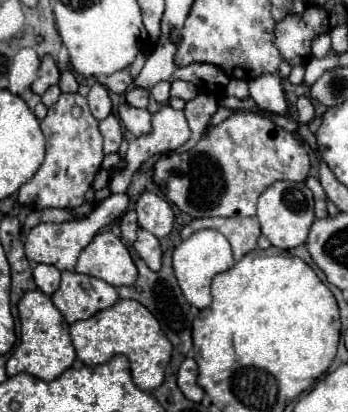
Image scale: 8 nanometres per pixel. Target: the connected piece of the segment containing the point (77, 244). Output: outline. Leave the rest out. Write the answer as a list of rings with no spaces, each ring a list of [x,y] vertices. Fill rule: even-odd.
[[[111,194],[109,198],[101,200],[97,208],[81,220],[69,220],[61,224],[37,224],[25,238],[25,254],[31,262],[41,262],[41,264],[53,264],[59,270],[75,270],[77,258],[81,250],[93,240],[93,236],[113,220],[117,220],[123,212],[129,208],[129,196],[127,194]]]

